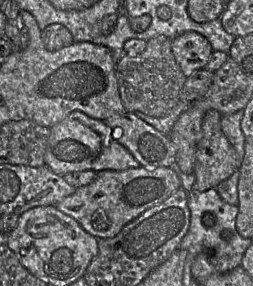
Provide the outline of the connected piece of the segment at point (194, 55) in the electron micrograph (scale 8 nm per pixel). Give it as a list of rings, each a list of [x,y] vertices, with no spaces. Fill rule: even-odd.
[[[194,31],[185,32],[172,39],[171,50],[186,77],[204,69],[213,52],[210,42]]]

